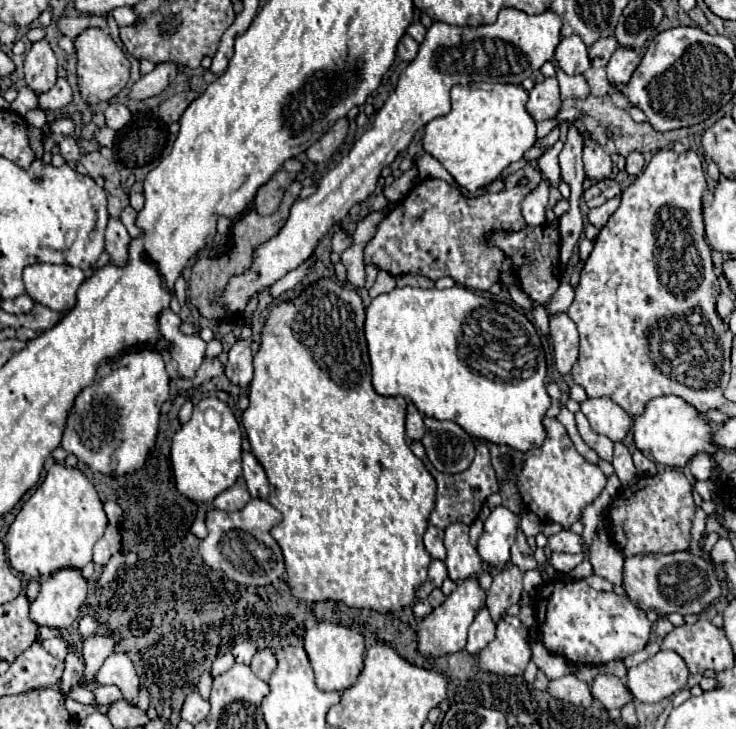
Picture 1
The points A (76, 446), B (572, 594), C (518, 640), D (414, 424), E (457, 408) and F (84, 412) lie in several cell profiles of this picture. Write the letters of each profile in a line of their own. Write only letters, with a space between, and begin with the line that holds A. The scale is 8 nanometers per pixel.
A F
B
C
D
E

